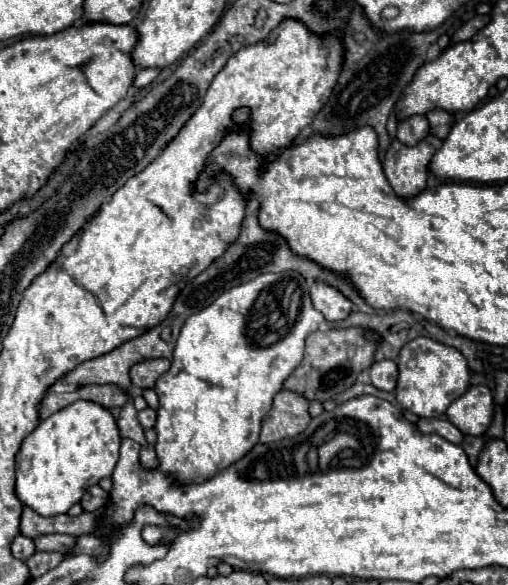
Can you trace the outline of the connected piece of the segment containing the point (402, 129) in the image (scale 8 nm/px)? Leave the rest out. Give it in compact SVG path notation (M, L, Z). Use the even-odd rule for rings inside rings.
M425 117L405 119L397 127L397 139L407 147L413 147L415 143L423 141L427 135L429 135L429 123Z

